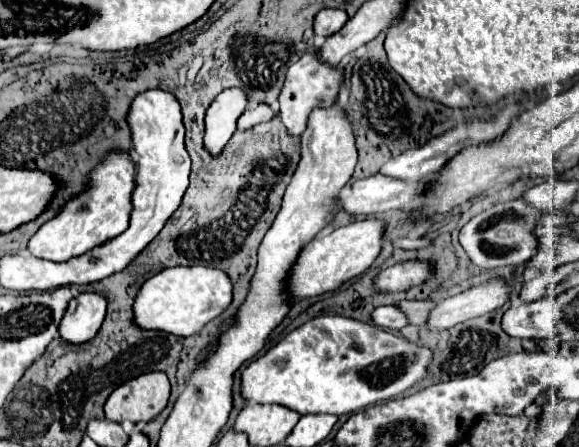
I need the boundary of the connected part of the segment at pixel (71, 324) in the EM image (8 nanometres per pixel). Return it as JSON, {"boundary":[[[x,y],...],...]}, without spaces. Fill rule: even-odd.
{"boundary":[[[79,293],[69,301],[65,317],[61,321],[59,335],[69,343],[85,343],[99,331],[103,317],[107,315],[107,299],[99,293]]]}

